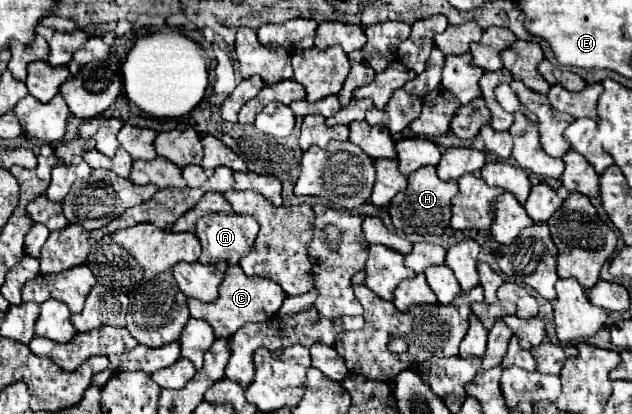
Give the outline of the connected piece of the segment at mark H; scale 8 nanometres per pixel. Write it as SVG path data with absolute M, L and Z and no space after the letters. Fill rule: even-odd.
M421 167L417 173L409 177L409 185L405 191L397 193L391 201L391 221L393 227L405 235L431 235L441 237L449 227L451 217L451 201L457 195L455 181L441 181L437 177L435 167Z

